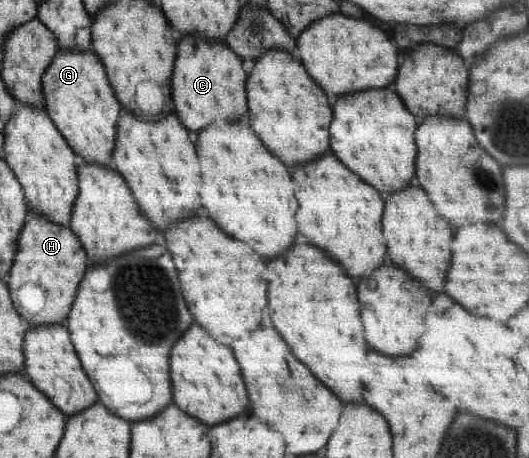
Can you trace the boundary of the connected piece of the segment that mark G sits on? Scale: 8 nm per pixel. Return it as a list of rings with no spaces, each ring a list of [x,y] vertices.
[[[58,48],[42,77],[44,110],[53,126],[67,142],[78,161],[112,167],[110,161],[116,140],[115,123],[122,107],[107,81],[103,64],[91,50],[66,51]]]

